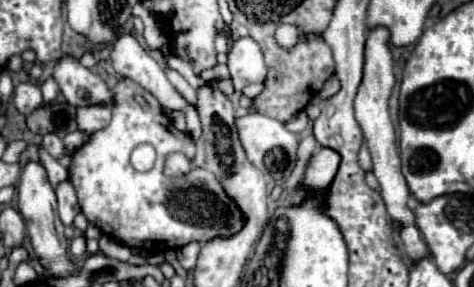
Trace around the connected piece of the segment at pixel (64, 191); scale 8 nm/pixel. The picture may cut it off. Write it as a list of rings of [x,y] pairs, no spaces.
[[[61,181],[59,185],[55,185],[55,195],[57,195],[59,217],[61,217],[63,225],[71,225],[73,219],[75,219],[75,215],[79,213],[79,205],[77,205],[75,189],[71,187],[69,181]]]

